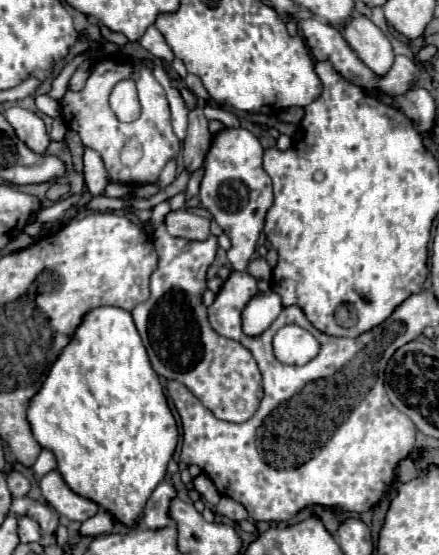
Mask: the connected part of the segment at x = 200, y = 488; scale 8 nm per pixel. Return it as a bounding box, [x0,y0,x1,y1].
[193,473,221,506]

